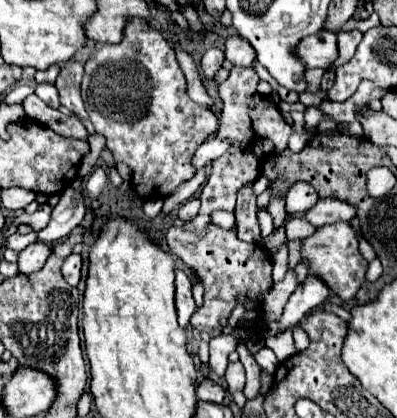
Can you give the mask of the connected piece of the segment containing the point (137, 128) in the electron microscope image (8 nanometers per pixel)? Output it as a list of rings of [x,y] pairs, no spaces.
[[[132,22],[130,28],[126,26],[126,38],[124,38],[124,42],[120,42],[120,44],[102,44],[102,46],[98,48],[98,54],[92,54],[92,56],[88,58],[88,62],[84,64],[82,98],[84,98],[84,102],[86,102],[86,108],[88,108],[88,112],[90,112],[90,120],[92,120],[94,128],[96,128],[96,132],[106,138],[106,148],[112,150],[114,160],[116,160],[116,162],[126,162],[126,164],[132,168],[132,182],[130,182],[130,184],[132,184],[136,196],[142,198],[142,200],[164,200],[164,198],[170,196],[180,184],[184,184],[186,180],[190,180],[190,178],[196,174],[196,168],[194,168],[194,164],[192,164],[194,152],[198,150],[198,146],[200,146],[202,142],[206,142],[206,140],[210,138],[210,134],[214,134],[214,132],[218,130],[218,118],[216,118],[216,114],[214,114],[208,106],[200,106],[200,104],[196,104],[196,102],[190,100],[190,96],[188,96],[188,92],[186,92],[186,78],[184,78],[184,72],[180,70],[180,66],[178,66],[178,62],[176,62],[176,56],[174,56],[172,46],[166,42],[164,36],[160,36],[156,30],[152,30],[146,22]]]

